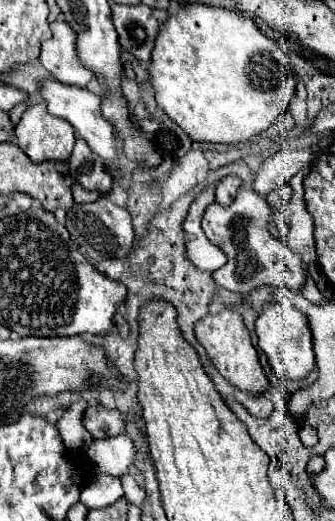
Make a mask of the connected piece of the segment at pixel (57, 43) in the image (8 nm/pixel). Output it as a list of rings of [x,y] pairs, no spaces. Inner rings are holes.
[[[51,22],[51,30],[53,38],[41,46],[41,64],[55,80],[85,88],[93,72],[77,56],[77,34],[65,22]]]

